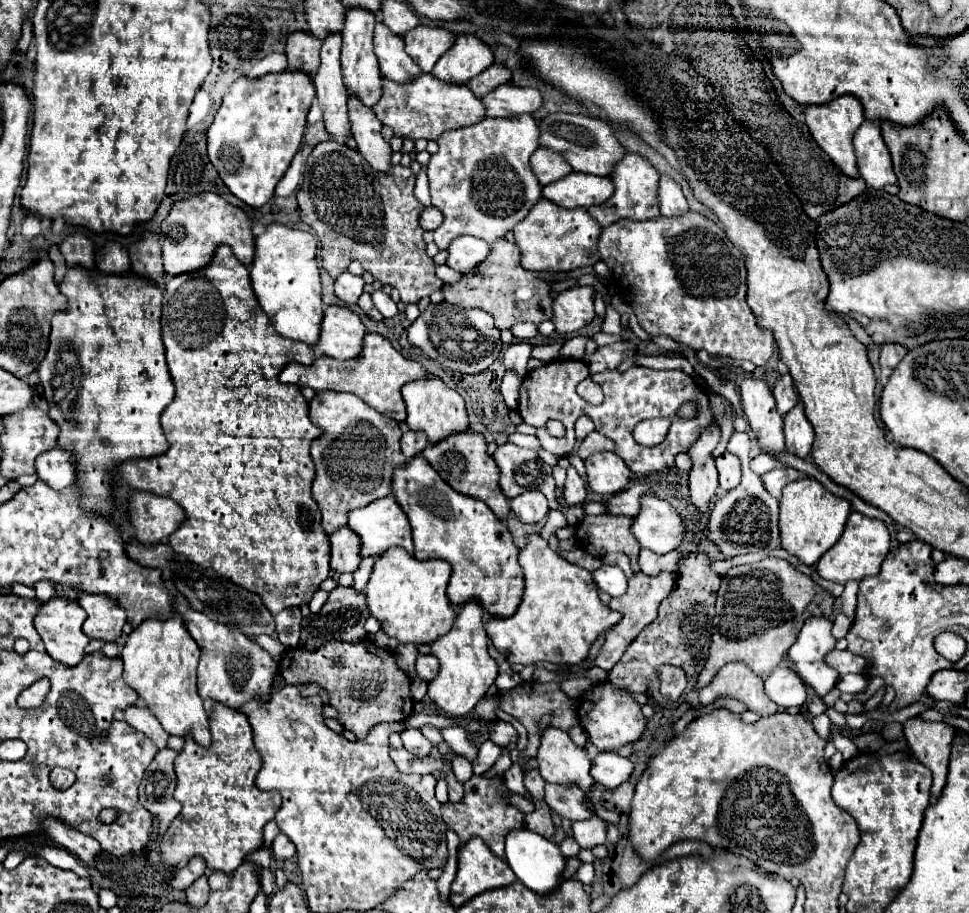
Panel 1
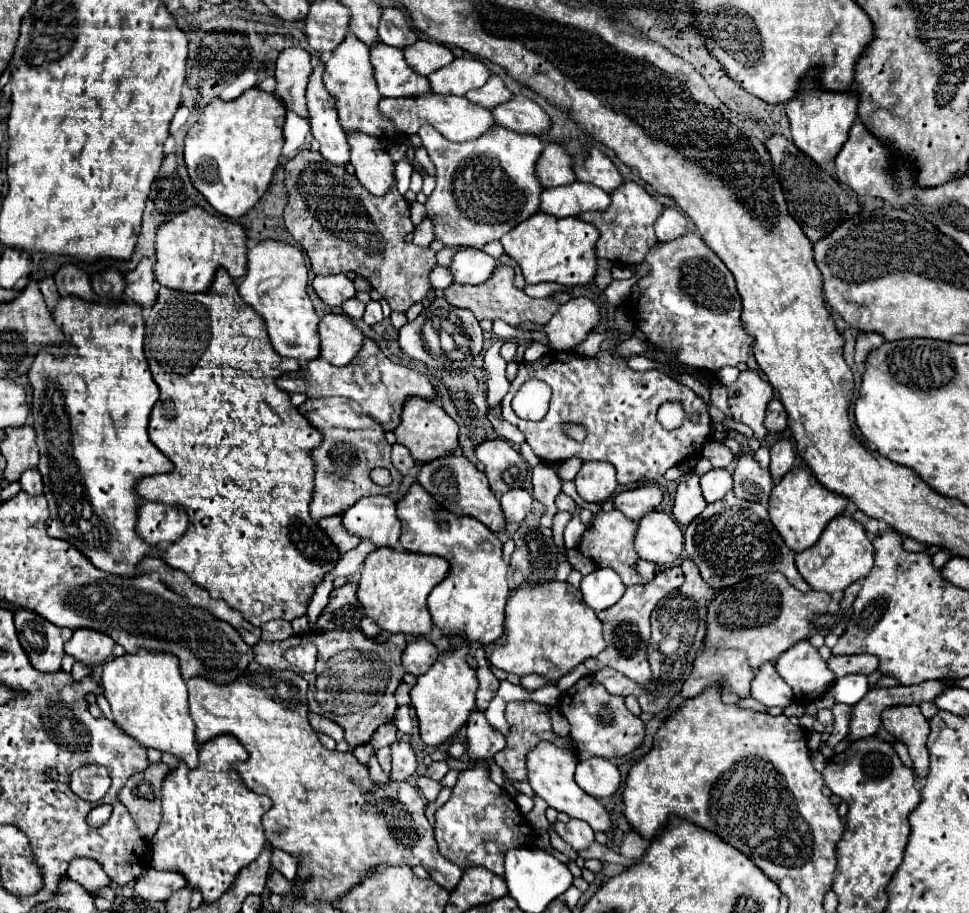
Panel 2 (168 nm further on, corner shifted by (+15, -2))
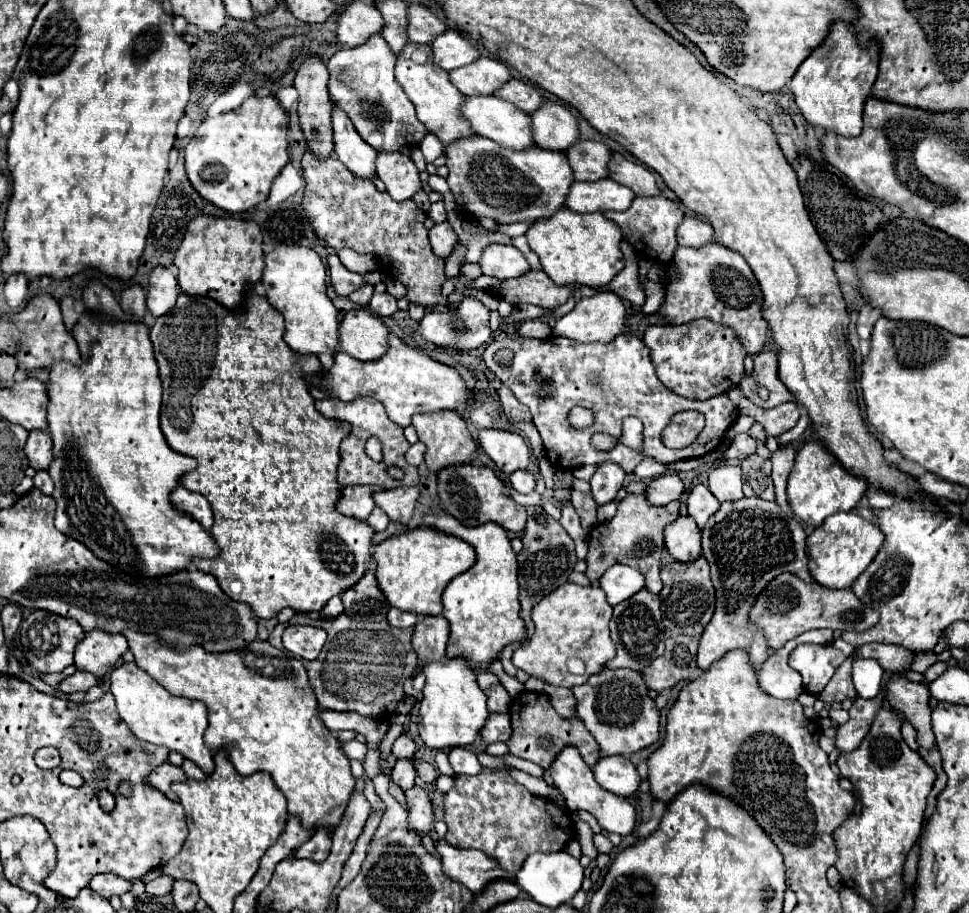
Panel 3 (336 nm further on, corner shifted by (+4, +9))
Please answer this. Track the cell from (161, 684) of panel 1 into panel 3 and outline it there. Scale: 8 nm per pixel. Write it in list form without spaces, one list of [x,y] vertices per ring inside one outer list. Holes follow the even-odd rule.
[[[134,662],[114,668],[110,676],[112,676],[110,690],[116,698],[118,714],[128,724],[128,728],[134,732],[136,738],[158,746],[166,746],[168,750],[182,754],[186,760],[192,760],[206,774],[212,774],[214,770],[212,752],[206,748],[202,740],[204,730],[208,726],[204,702],[170,694],[162,684],[158,684],[150,674],[140,670]]]

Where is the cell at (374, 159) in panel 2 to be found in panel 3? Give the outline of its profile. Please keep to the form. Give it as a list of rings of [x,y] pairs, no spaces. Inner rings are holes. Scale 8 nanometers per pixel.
[[[378,154],[376,158],[378,178],[386,184],[388,194],[396,200],[410,200],[422,190],[420,174],[414,162],[404,154]]]

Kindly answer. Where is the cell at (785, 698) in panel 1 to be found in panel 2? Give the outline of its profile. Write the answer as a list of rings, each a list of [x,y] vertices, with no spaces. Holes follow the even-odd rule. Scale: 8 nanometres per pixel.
[[[765,663],[751,681],[751,697],[765,707],[787,707],[793,703],[791,687],[779,677],[773,663]]]

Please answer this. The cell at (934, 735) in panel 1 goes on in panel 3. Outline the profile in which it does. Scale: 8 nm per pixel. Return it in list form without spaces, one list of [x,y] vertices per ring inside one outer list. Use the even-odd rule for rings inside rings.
[[[892,674],[886,684],[886,698],[890,706],[906,716],[906,720],[916,728],[916,740],[922,748],[932,748],[936,744],[932,722],[930,722],[930,706],[928,706],[928,686],[910,682],[902,674]]]

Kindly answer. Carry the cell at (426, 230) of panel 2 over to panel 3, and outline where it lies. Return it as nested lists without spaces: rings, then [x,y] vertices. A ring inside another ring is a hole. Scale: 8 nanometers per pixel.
[[[448,222],[434,224],[434,228],[430,230],[430,244],[432,244],[432,252],[438,258],[448,260],[450,254],[454,252],[454,248],[458,246],[458,236]]]

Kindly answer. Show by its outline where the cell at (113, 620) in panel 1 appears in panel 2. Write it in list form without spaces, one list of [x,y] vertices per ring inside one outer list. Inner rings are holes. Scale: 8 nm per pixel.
[[[75,629],[73,637],[65,643],[65,653],[73,655],[77,661],[83,661],[91,667],[101,663],[111,655],[115,641],[95,629]]]

